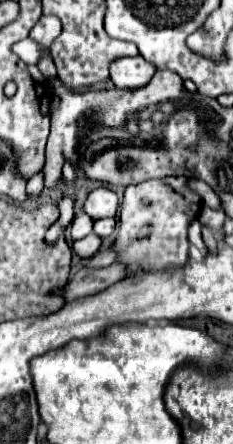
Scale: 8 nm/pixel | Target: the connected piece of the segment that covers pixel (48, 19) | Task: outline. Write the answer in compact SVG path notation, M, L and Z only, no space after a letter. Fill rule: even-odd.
M42 16L36 26L30 30L30 38L38 40L42 46L50 46L50 42L62 32L62 22L58 16Z

